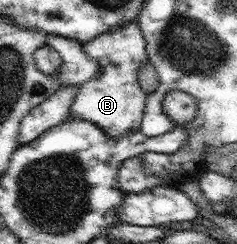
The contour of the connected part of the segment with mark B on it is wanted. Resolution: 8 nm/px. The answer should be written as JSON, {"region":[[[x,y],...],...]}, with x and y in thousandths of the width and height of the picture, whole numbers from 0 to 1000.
{"region":[[[557,82],[536,107],[422,139],[359,176],[350,205],[401,258],[418,258],[426,295],[325,352],[325,385],[291,439],[287,484],[346,484],[397,500],[451,557],[506,566],[591,529],[608,480],[620,381],[591,357],[586,295],[620,262],[616,164],[582,86]]]}

